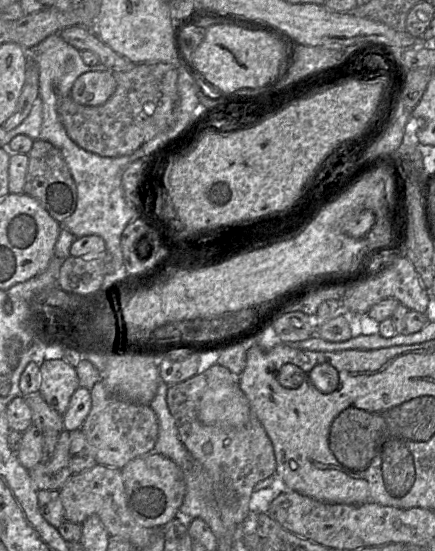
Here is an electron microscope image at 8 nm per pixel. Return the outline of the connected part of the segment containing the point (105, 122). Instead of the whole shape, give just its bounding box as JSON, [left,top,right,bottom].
[57,63,179,157]

